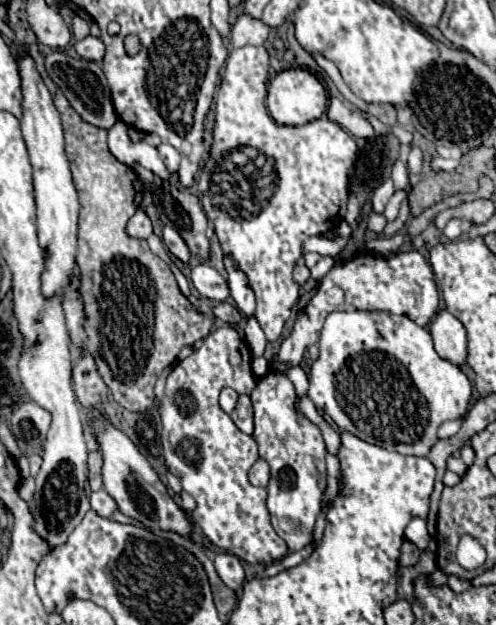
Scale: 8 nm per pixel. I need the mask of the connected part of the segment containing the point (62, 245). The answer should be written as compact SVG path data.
M27 45L19 47L17 69L19 69L21 93L23 93L21 131L23 131L29 161L33 167L33 185L35 185L35 201L37 201L37 231L39 231L39 243L47 251L47 267L45 267L45 275L41 277L41 287L45 295L49 297L49 295L55 295L57 291L65 291L75 271L79 201L77 201L75 185L71 181L69 161L63 149L61 119L53 105L53 97L49 89L45 87Z

